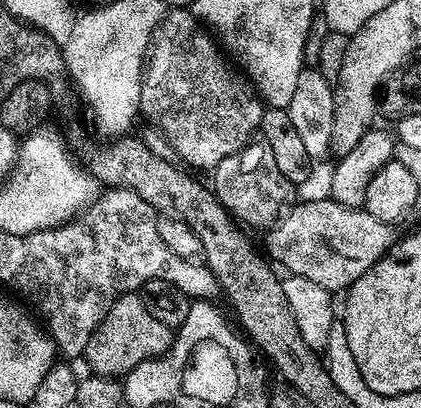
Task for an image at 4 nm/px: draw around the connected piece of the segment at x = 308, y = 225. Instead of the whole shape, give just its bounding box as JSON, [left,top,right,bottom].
[262,199,390,291]

